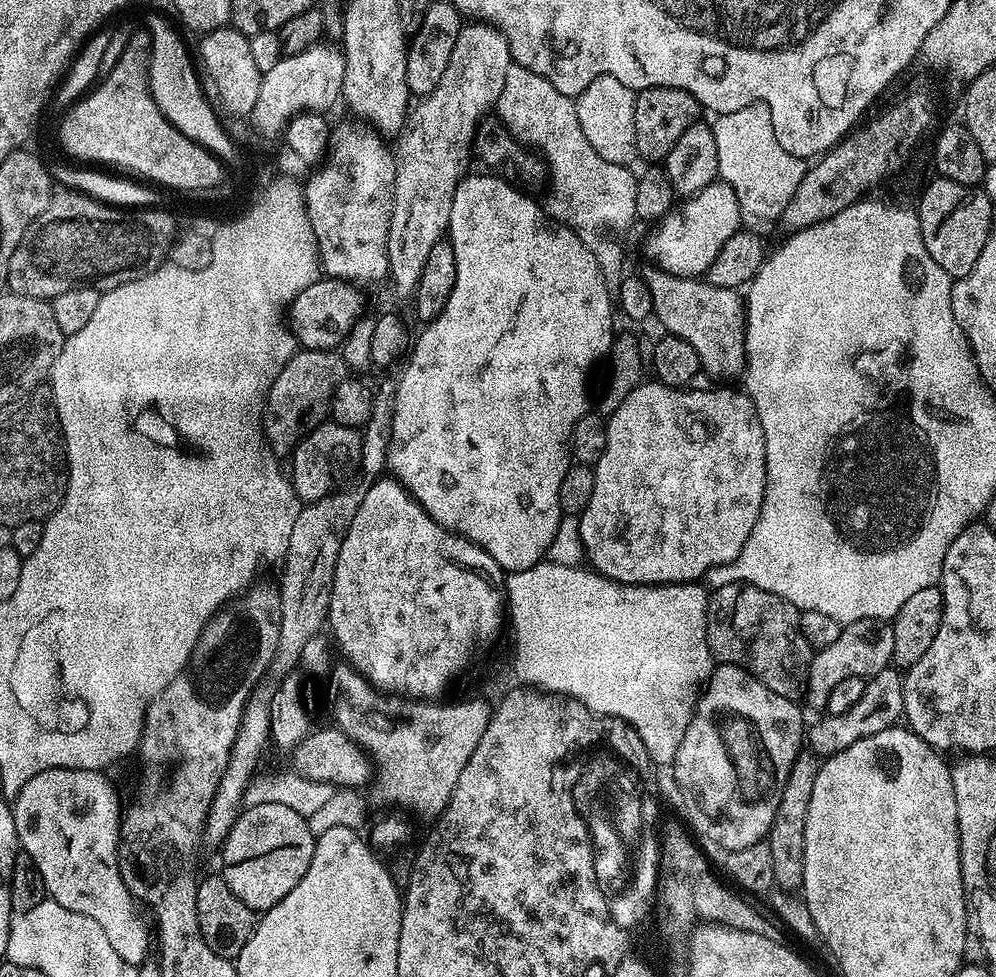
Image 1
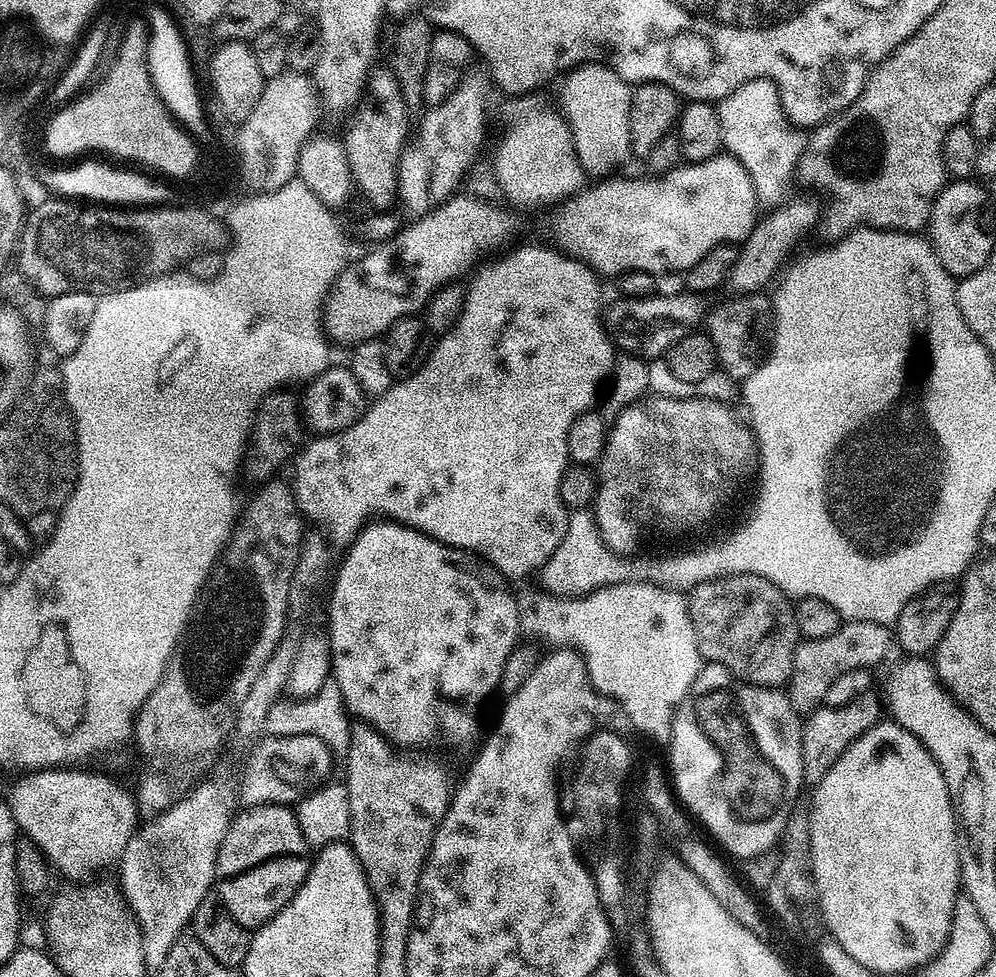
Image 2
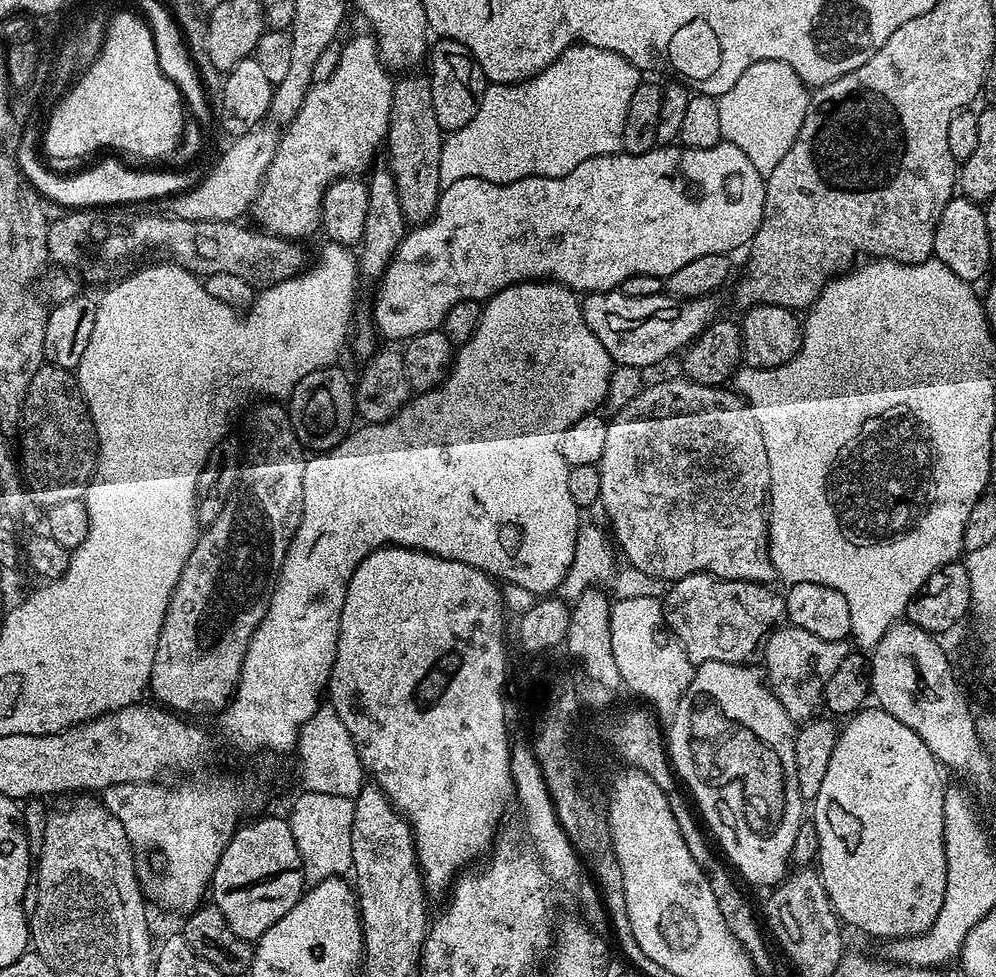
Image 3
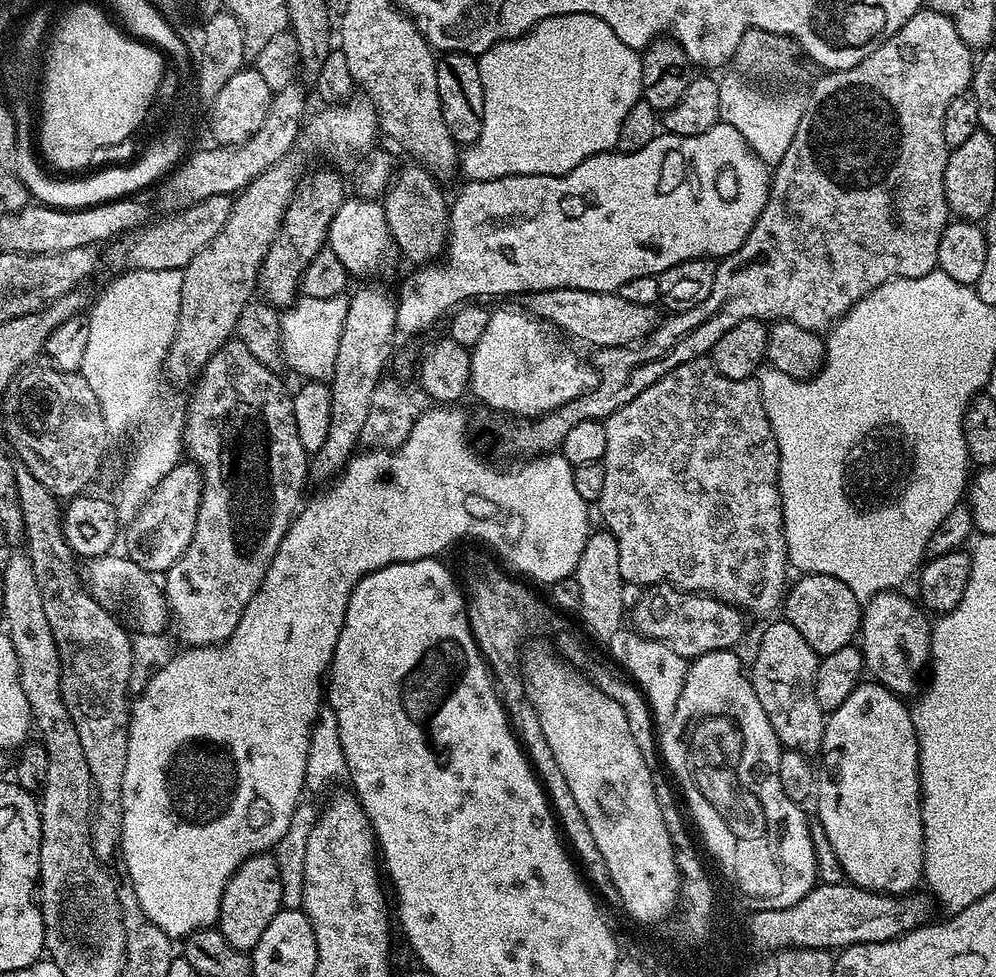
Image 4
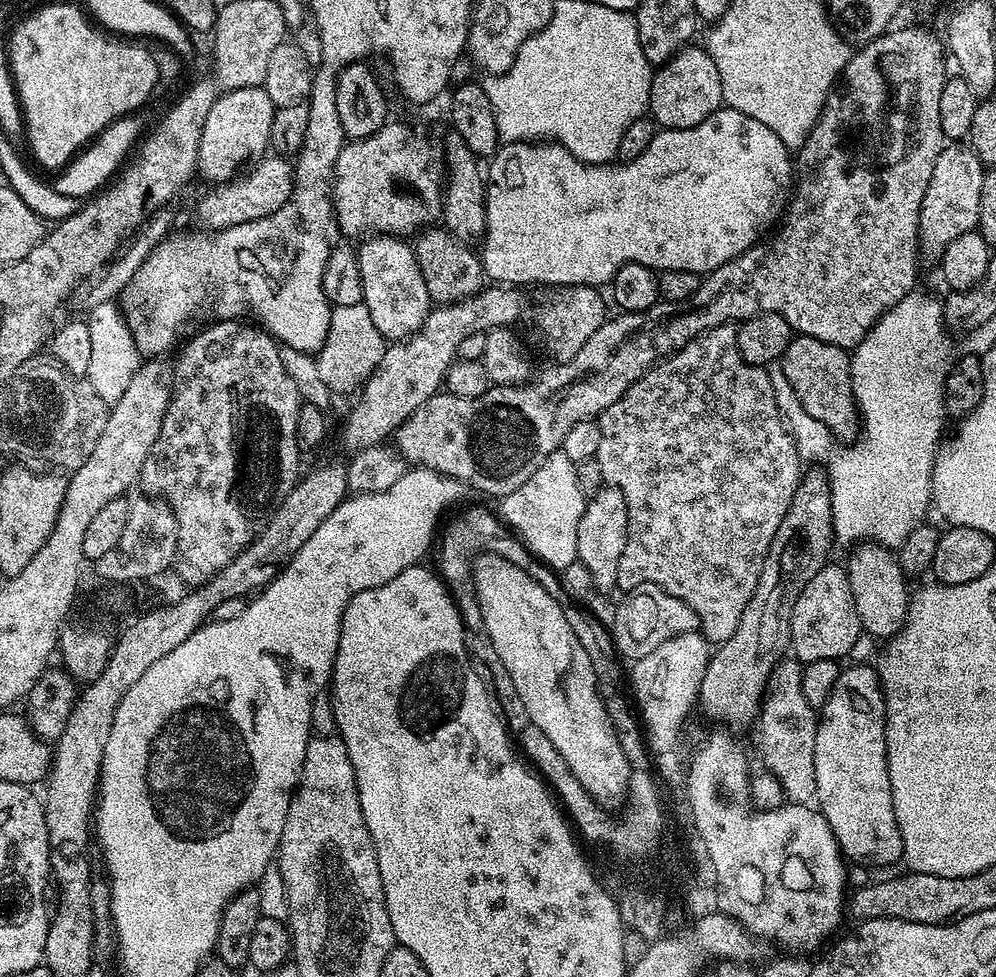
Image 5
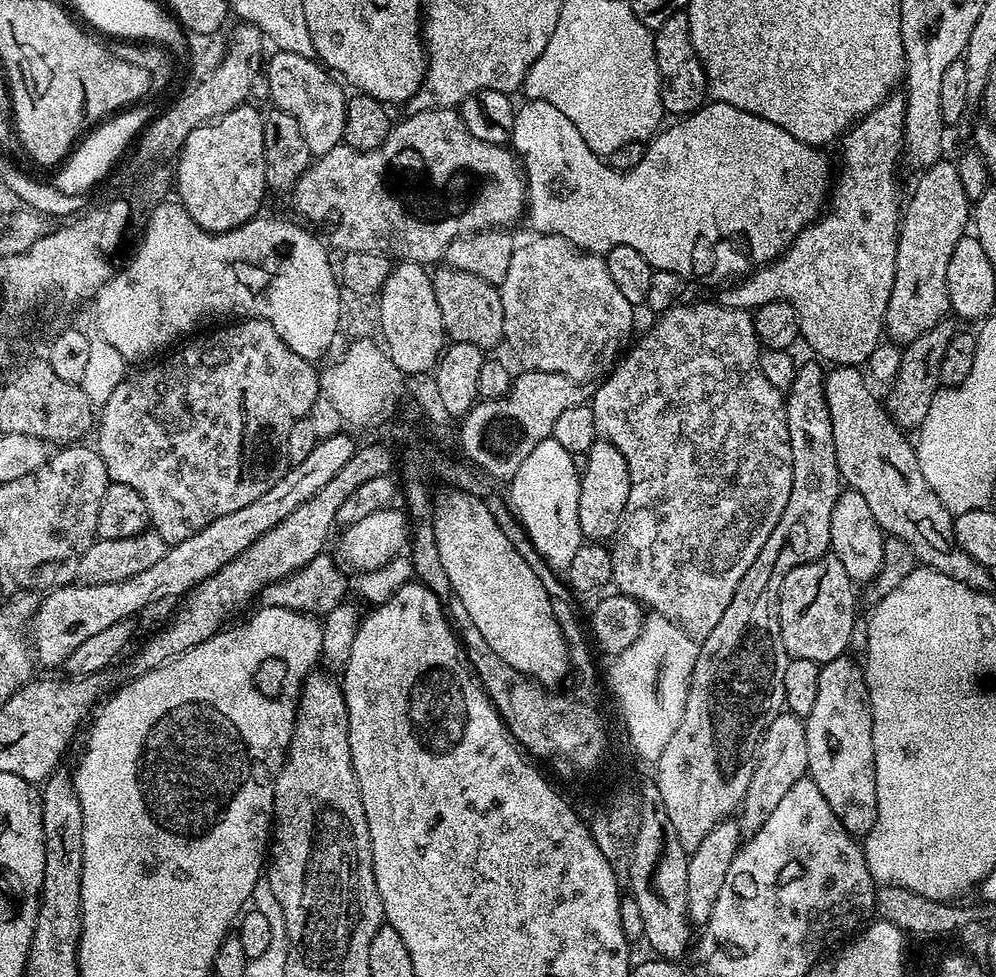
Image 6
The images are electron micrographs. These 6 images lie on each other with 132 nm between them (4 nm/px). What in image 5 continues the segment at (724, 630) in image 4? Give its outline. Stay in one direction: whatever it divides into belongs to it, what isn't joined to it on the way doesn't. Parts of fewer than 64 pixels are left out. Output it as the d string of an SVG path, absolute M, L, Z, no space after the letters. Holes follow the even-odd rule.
M640 584L625 596L628 597L617 606L616 613L612 616L612 640L616 643L615 651L620 651L628 662L646 658L646 654L650 654L650 650L658 650L662 642L687 632L695 632L700 627L700 620L694 610L690 610L682 598L666 594L666 590L658 586Z

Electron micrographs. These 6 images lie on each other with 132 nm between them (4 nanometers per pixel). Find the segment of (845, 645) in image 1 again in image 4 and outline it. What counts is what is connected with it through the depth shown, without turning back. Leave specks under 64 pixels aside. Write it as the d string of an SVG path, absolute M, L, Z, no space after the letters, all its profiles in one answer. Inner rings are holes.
M787 618L779 619L773 619L773 624L761 634L752 664L750 660L750 679L754 694L758 702L762 702L762 710L766 710L770 726L774 726L776 740L782 742L784 748L816 754L822 746L826 719L826 714L818 706L818 698L814 698L814 682L821 657L817 656L810 642L806 642L806 638L802 638L802 634L794 630Z

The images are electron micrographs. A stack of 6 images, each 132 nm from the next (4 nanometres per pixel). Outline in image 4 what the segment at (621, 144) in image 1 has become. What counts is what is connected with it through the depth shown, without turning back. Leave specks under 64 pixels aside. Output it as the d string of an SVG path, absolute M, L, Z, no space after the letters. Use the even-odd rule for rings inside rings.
M562 14L546 18L534 25L525 36L518 36L515 40L499 40L494 46L490 46L490 50L483 52L477 59L476 65L478 74L482 74L484 95L482 134L478 134L475 142L463 149L458 160L459 171L465 172L468 180L497 180L506 176L564 176L568 172L577 171L581 166L587 165L584 163L591 156L596 156L599 152L607 154L616 148L618 130L622 130L622 122L626 114L630 114L630 106L640 101L644 91L641 53L626 46L626 42L622 42L622 38L618 38L618 34L614 34L614 30L610 30L610 26L606 26L606 22L602 22L602 18L594 14Z

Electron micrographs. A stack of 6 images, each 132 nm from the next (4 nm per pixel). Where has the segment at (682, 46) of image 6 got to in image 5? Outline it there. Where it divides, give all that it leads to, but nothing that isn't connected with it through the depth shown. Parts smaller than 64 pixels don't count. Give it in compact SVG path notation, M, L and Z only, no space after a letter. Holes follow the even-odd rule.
M685 46L676 52L665 64L659 65L652 73L648 112L661 129L677 128L686 130L706 122L724 104L722 98L722 77L718 75L718 66L710 58L703 46Z

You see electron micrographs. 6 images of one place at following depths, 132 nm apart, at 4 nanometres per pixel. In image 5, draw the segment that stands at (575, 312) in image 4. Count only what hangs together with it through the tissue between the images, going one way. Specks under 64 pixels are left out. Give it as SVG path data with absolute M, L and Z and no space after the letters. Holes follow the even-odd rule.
M485 286L475 296L433 307L417 332L408 339L389 343L382 354L382 362L378 362L359 389L360 397L349 410L340 432L340 440L348 447L347 451L359 452L361 448L387 441L418 406L437 395L444 388L444 375L457 359L458 346L462 346L467 335L516 326L528 308L528 300L520 292L523 291L516 286Z

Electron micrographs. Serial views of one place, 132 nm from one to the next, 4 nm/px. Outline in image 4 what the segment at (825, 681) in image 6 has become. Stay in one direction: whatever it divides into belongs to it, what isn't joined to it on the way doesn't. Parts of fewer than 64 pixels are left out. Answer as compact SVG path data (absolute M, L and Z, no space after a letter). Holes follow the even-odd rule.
M862 682L838 706L838 710L827 713L824 722L824 737L819 750L818 760L818 791L814 796L816 812L820 815L820 824L824 827L824 836L845 872L847 879L860 888L869 888L875 892L891 892L893 894L907 894L917 887L916 883L924 880L924 827L922 826L922 806L920 805L920 755L918 754L918 738L914 730L912 713L909 705L896 693L891 692L884 684Z

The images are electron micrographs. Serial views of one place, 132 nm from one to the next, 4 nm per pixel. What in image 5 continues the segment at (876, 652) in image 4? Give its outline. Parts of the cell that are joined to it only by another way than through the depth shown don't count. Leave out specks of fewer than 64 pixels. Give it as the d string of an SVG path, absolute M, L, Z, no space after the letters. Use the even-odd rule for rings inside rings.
M861 542L851 552L852 557L846 563L846 571L850 590L854 594L854 606L858 610L860 627L867 635L869 632L872 636L891 638L904 627L910 599L909 581L900 568L899 559L881 544L871 542Z

